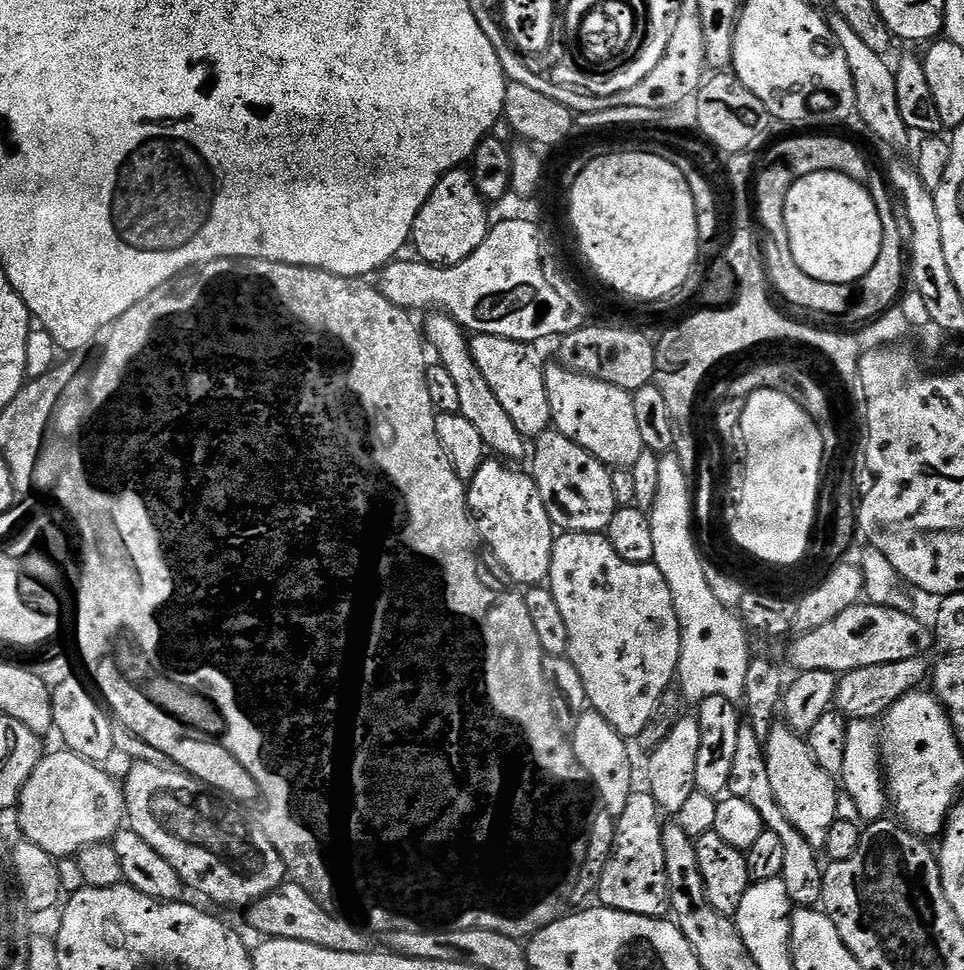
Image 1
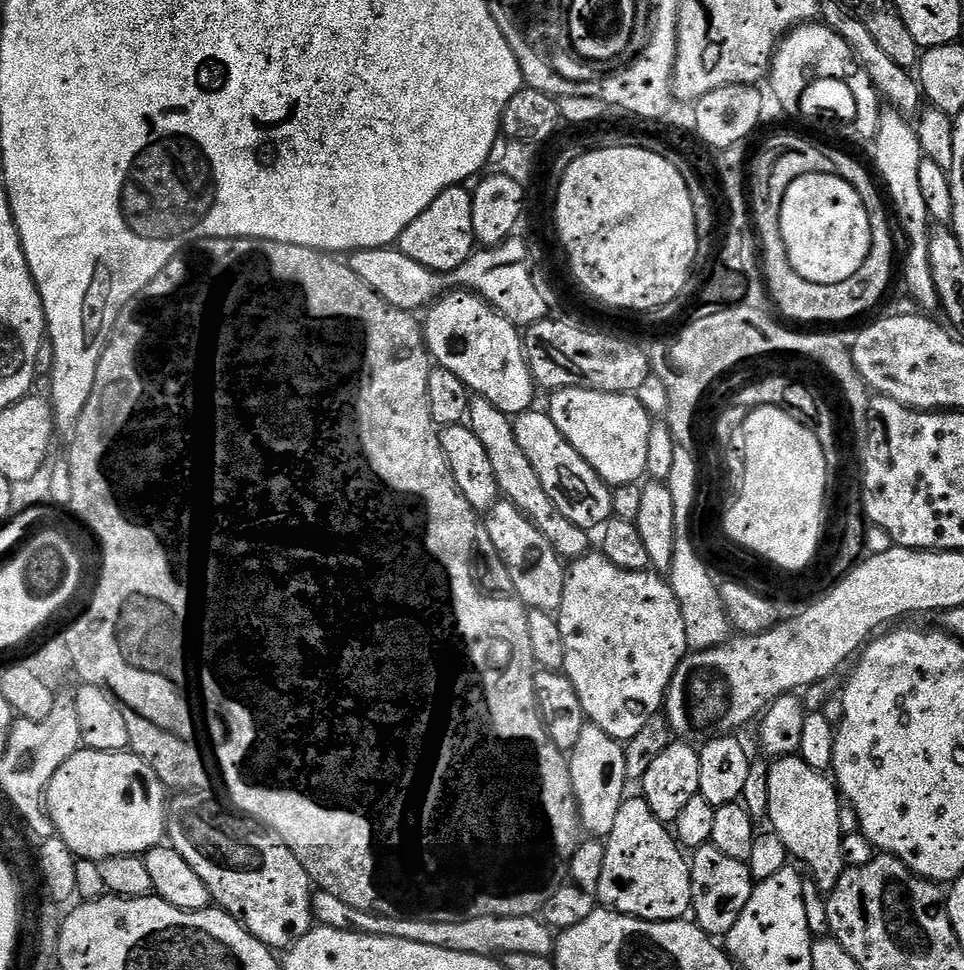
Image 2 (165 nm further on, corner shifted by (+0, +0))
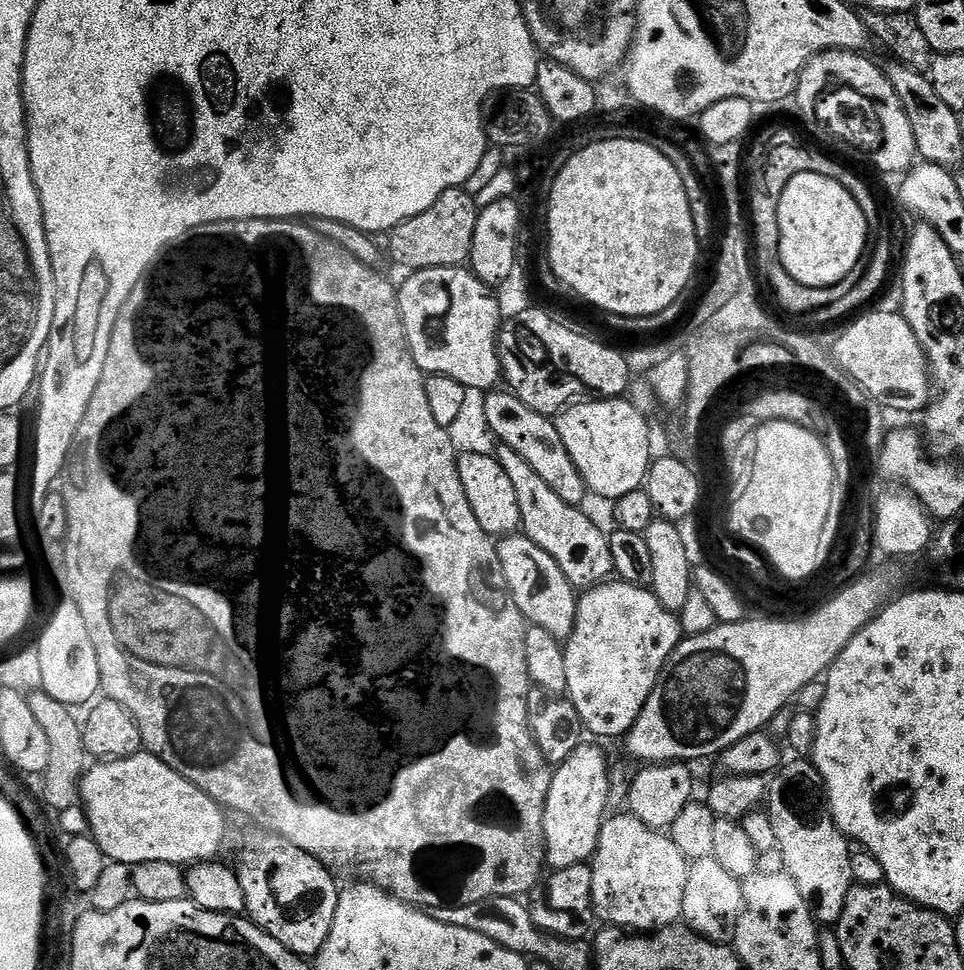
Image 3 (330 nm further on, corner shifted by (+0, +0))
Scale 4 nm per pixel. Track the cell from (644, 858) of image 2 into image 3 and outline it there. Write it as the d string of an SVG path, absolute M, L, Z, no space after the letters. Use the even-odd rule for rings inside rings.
M612 814L600 825L598 846L590 861L594 874L592 910L601 916L605 925L636 934L651 934L662 928L673 927L682 914L682 894L686 894L689 860L674 846L671 835L648 828L631 814Z

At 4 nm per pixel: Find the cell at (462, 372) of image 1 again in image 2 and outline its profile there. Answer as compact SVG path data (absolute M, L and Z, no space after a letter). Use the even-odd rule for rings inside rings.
M473 399L468 405L468 419L472 432L478 434L478 442L486 446L486 454L490 456L490 466L494 466L494 478L498 482L501 495L507 503L524 515L526 519L550 542L550 546L559 554L561 561L571 562L589 555L589 533L585 529L574 526L550 502L550 494L542 490L542 482L538 482L538 474L534 474L534 466L530 466L530 458L522 454L522 446L518 446L518 438L514 434L513 417L495 408L489 400Z

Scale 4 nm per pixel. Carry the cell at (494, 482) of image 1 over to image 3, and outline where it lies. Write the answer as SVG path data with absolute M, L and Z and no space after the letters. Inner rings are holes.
M523 534L503 537L496 544L496 553L502 583L514 598L525 621L531 626L542 626L542 630L554 634L554 638L562 642L567 641L574 630L578 592L570 582L566 582L566 574L562 574L558 562L554 562L554 558L550 558L538 542L530 542L530 538Z

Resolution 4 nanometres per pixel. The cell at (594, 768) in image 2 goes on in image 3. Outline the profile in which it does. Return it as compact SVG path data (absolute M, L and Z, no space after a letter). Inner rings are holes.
M581 742L578 750L553 771L544 811L546 864L555 870L591 861L598 846L600 825L606 819L610 763L596 744Z

